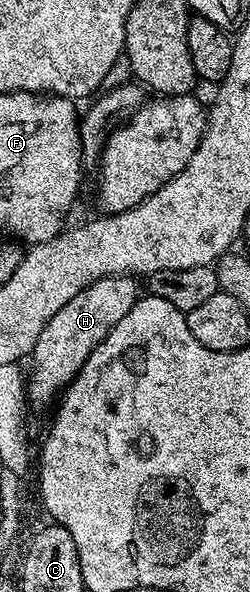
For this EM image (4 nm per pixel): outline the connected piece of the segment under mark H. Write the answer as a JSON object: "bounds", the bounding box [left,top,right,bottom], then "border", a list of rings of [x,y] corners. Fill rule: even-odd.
{"bounds":[26,275,140,407],"border":[[[129,275],[104,277],[100,281],[88,285],[80,293],[76,293],[76,297],[72,297],[72,301],[68,301],[68,305],[64,305],[64,309],[60,309],[60,313],[56,313],[56,317],[52,317],[52,321],[48,321],[48,325],[44,325],[44,333],[40,333],[32,352],[34,364],[31,365],[30,371],[28,367],[26,393],[33,406],[34,403],[38,407],[44,406],[45,403],[53,404],[56,396],[65,391],[67,385],[82,372],[82,366],[88,361],[92,349],[96,349],[96,345],[100,345],[100,341],[104,341],[104,337],[108,337],[110,330],[124,318],[124,313],[128,313],[128,309],[132,309],[132,305],[140,298],[138,283],[137,278]]]}

